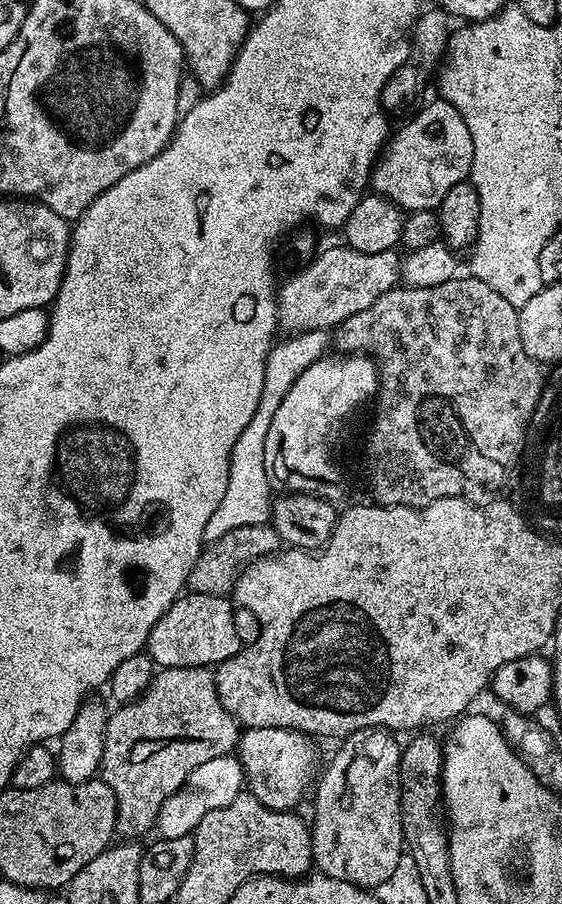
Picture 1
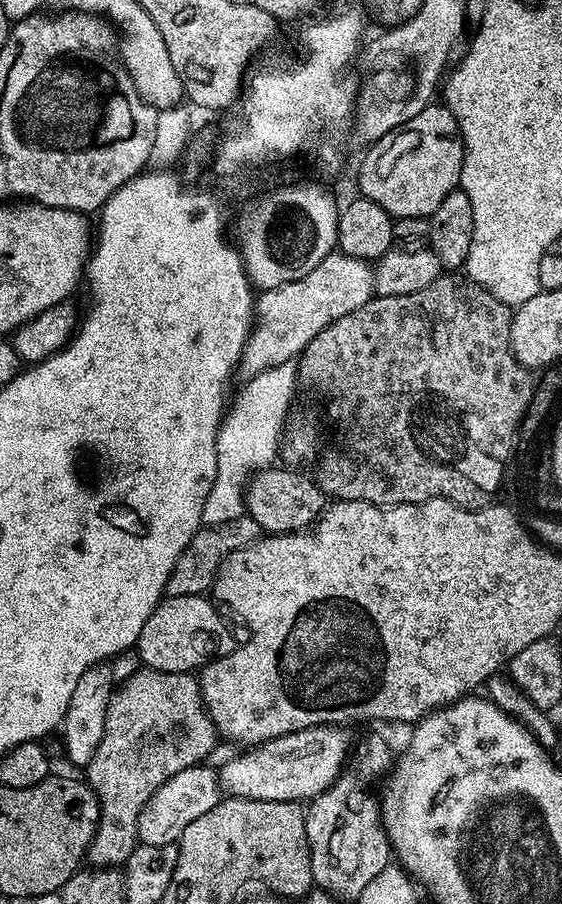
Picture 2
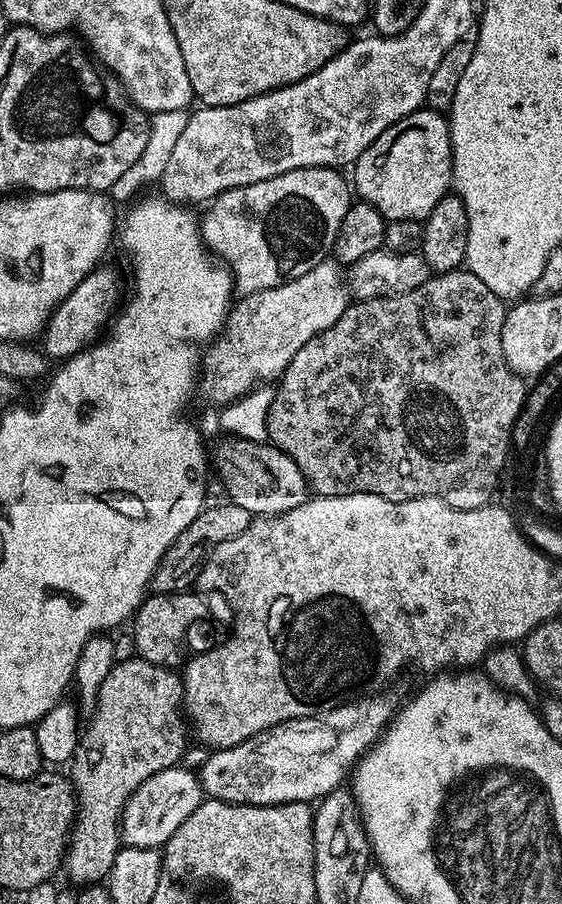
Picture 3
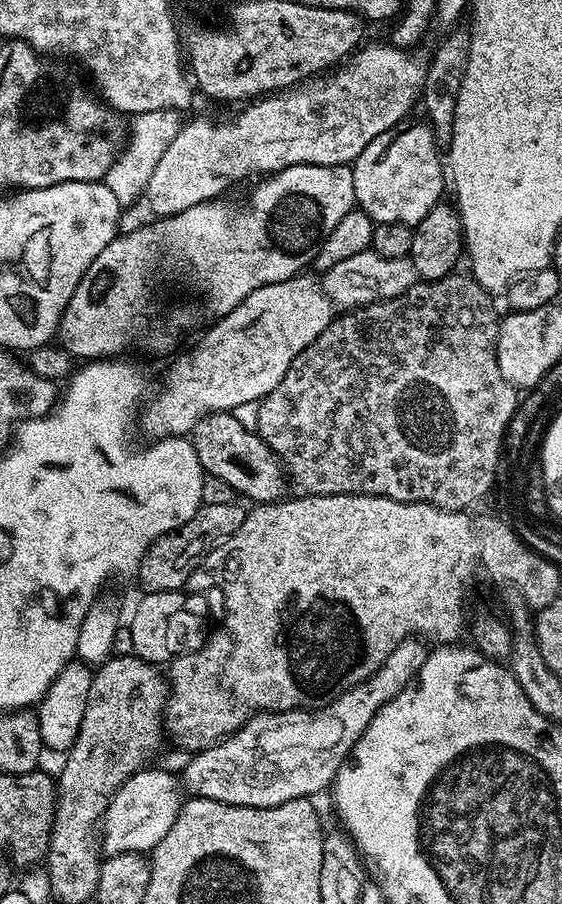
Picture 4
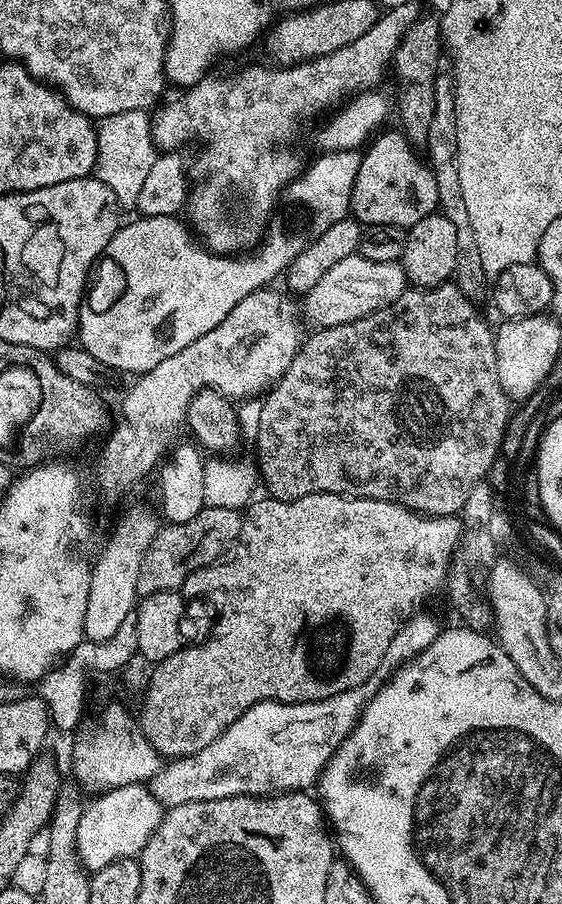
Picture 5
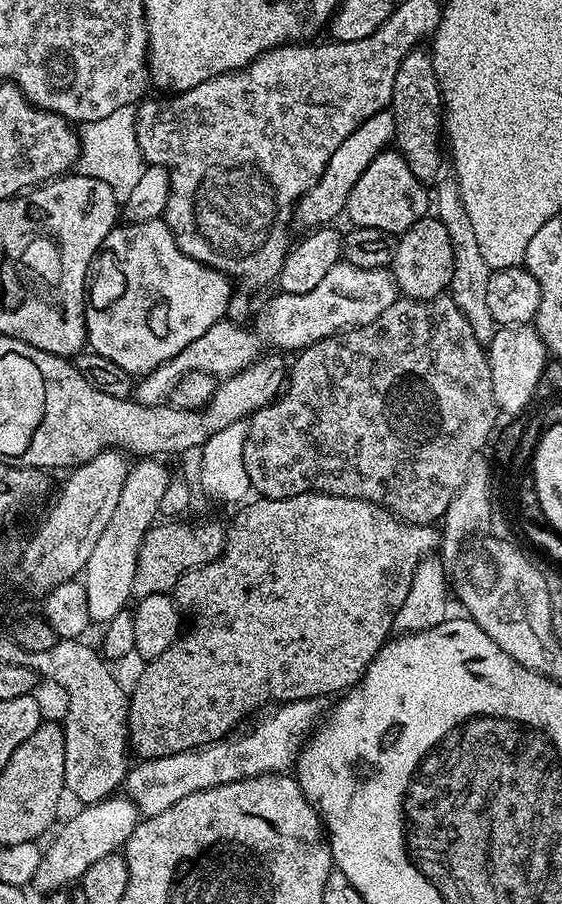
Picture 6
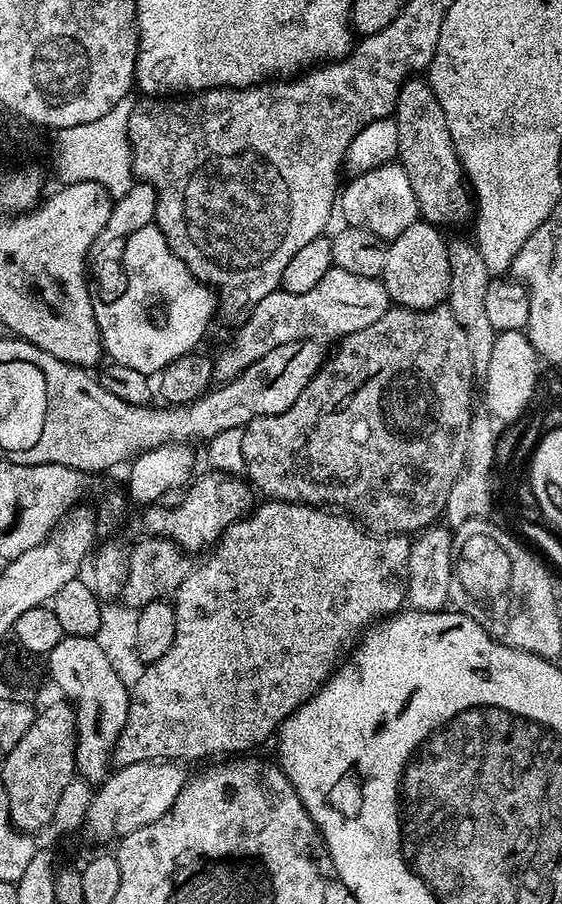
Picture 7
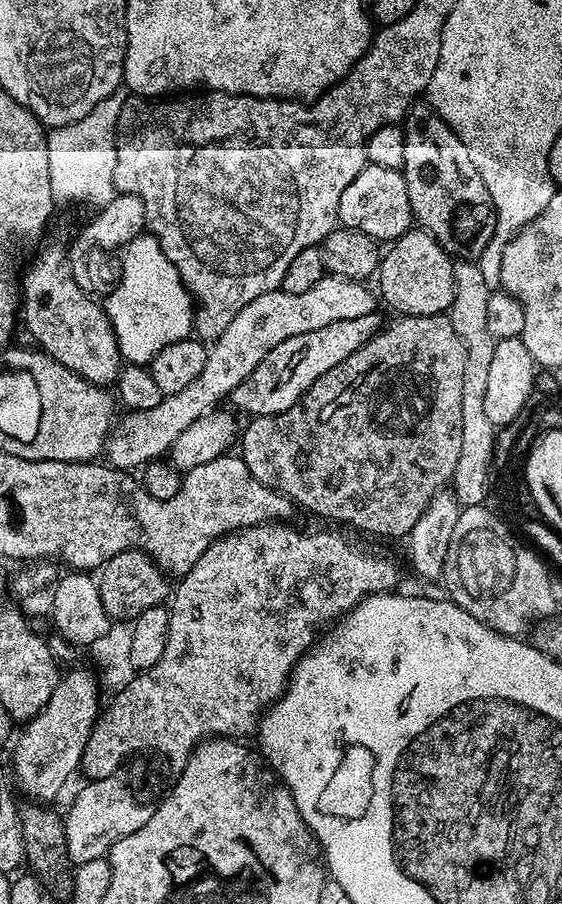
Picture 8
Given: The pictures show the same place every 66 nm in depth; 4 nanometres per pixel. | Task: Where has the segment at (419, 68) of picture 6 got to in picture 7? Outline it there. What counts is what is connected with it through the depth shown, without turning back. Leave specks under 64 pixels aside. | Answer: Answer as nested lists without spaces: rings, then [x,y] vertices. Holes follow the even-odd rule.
[[[409,78],[398,94],[394,119],[398,126],[398,162],[410,178],[414,198],[418,198],[420,216],[429,224],[464,224],[473,219],[474,200],[466,183],[464,167],[446,126],[446,110],[442,110],[427,79]]]

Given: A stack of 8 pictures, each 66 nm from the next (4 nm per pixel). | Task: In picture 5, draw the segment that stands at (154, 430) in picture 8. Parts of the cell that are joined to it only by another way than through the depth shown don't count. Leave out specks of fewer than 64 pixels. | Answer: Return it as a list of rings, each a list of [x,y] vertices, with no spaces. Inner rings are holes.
[[[358,254],[350,258],[342,258],[331,270],[324,275],[309,292],[303,293],[304,308],[302,304],[302,316],[313,325],[313,329],[329,328],[330,326],[342,326],[346,322],[354,322],[363,316],[369,316],[380,308],[394,302],[406,290],[404,279],[404,265],[399,262],[370,262],[370,258],[362,258]]]

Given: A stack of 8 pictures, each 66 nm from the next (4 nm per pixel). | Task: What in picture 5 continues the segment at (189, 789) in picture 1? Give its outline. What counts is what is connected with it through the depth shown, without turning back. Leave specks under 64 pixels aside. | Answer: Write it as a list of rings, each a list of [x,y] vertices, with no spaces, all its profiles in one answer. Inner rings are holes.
[[[143,783],[102,791],[94,801],[85,803],[82,818],[78,818],[76,852],[81,860],[90,862],[92,872],[102,870],[102,866],[110,866],[110,862],[139,857],[146,842],[156,833],[164,813],[165,809],[151,787]]]

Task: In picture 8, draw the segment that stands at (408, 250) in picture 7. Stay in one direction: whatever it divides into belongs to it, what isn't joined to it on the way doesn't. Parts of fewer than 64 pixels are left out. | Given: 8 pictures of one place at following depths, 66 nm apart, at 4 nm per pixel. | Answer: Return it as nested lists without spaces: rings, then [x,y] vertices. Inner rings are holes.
[[[410,230],[387,245],[380,257],[378,296],[402,316],[442,316],[454,302],[454,260],[435,238],[423,230]]]

